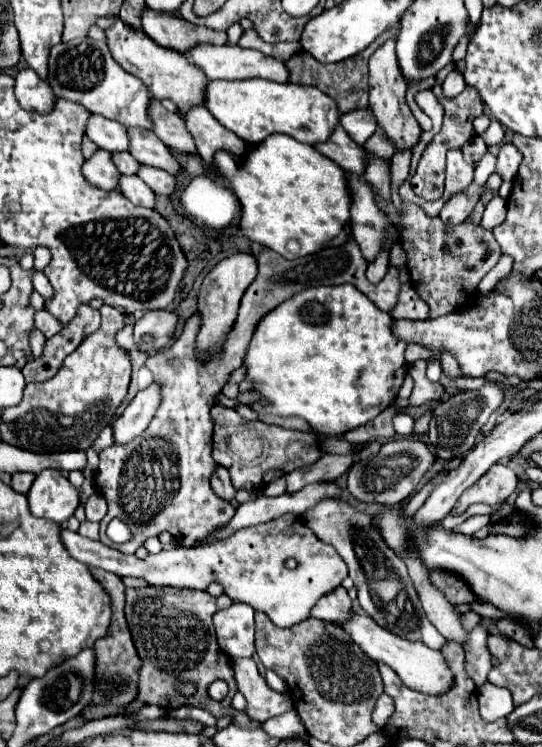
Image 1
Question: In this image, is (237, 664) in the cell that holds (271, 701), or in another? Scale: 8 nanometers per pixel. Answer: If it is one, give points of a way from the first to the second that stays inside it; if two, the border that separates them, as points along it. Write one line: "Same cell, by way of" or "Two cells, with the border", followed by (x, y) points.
Same cell, by way of (253, 699)

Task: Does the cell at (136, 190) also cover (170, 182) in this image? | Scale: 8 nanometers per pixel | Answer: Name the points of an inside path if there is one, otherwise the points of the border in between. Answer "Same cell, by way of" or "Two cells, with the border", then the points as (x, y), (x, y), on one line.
Two cells, with the border (137, 174), (137, 176), (142, 181), (144, 181), (144, 183), (146, 183), (146, 185), (148, 185), (150, 189), (152, 189), (155, 195)

